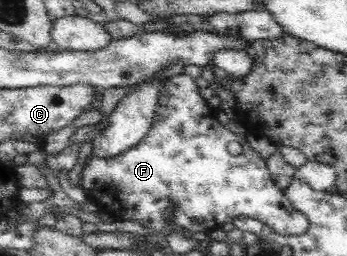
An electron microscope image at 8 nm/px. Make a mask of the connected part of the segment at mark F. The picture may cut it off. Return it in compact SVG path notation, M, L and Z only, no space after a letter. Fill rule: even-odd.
M183 74L171 77L163 83L160 91L159 109L154 122L139 143L114 156L91 154L88 157L83 169L81 189L89 201L106 208L110 218L137 222L157 233L171 234L163 219L165 210L173 210L176 225L185 227L188 231L206 234L243 216L258 219L283 236L301 235L307 231L307 218L291 206L285 192L271 178L266 160L246 142L245 136L235 134L227 128L220 110L209 107L207 99L201 97L199 86L191 76ZM231 141L242 144L240 154L233 155L227 150L227 144Z

